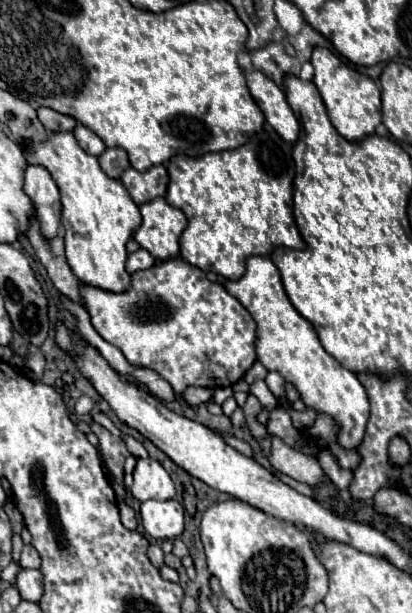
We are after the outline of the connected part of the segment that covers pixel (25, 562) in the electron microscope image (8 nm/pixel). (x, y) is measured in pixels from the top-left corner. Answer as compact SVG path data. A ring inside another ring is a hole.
M27 544L23 548L23 554L21 554L21 562L19 562L23 568L41 568L41 558L39 558L39 552Z

